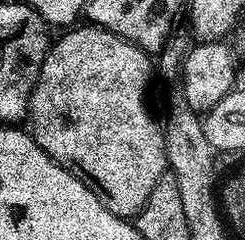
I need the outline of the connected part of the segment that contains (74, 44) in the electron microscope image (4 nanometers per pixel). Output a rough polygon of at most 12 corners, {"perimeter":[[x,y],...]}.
{"perimeter":[[98,26],[47,49],[29,131],[134,218],[168,171],[153,60]]}

